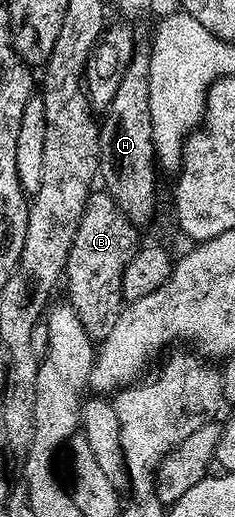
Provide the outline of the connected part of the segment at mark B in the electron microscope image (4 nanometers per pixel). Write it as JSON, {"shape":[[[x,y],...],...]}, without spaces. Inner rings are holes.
{"shape":[[[106,190],[91,193],[77,225],[72,247],[69,249],[65,270],[69,306],[77,313],[77,321],[85,325],[85,333],[92,341],[101,341],[113,333],[119,314],[123,312],[123,271],[141,246],[136,224],[130,223],[125,213]]]}

